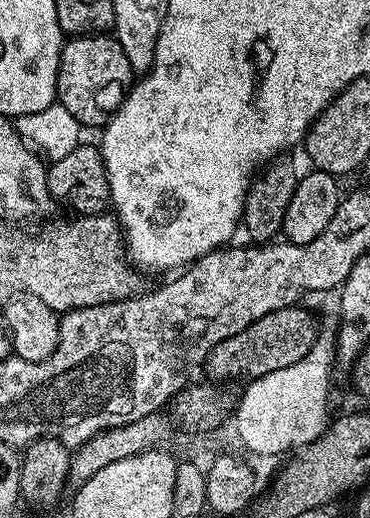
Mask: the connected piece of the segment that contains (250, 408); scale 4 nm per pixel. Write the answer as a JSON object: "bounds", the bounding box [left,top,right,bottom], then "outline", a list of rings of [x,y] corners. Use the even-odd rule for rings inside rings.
{"bounds":[232,289,341,457],"outline":[[[338,289],[307,293],[304,298],[305,308],[321,318],[320,332],[312,351],[308,351],[300,363],[292,363],[292,367],[280,367],[280,371],[258,377],[243,388],[246,390],[242,397],[240,393],[240,400],[232,413],[232,424],[248,452],[258,457],[278,457],[281,453],[289,454],[306,448],[321,433],[326,432],[326,400],[330,397],[330,376],[336,373],[334,339],[341,298]]]}

